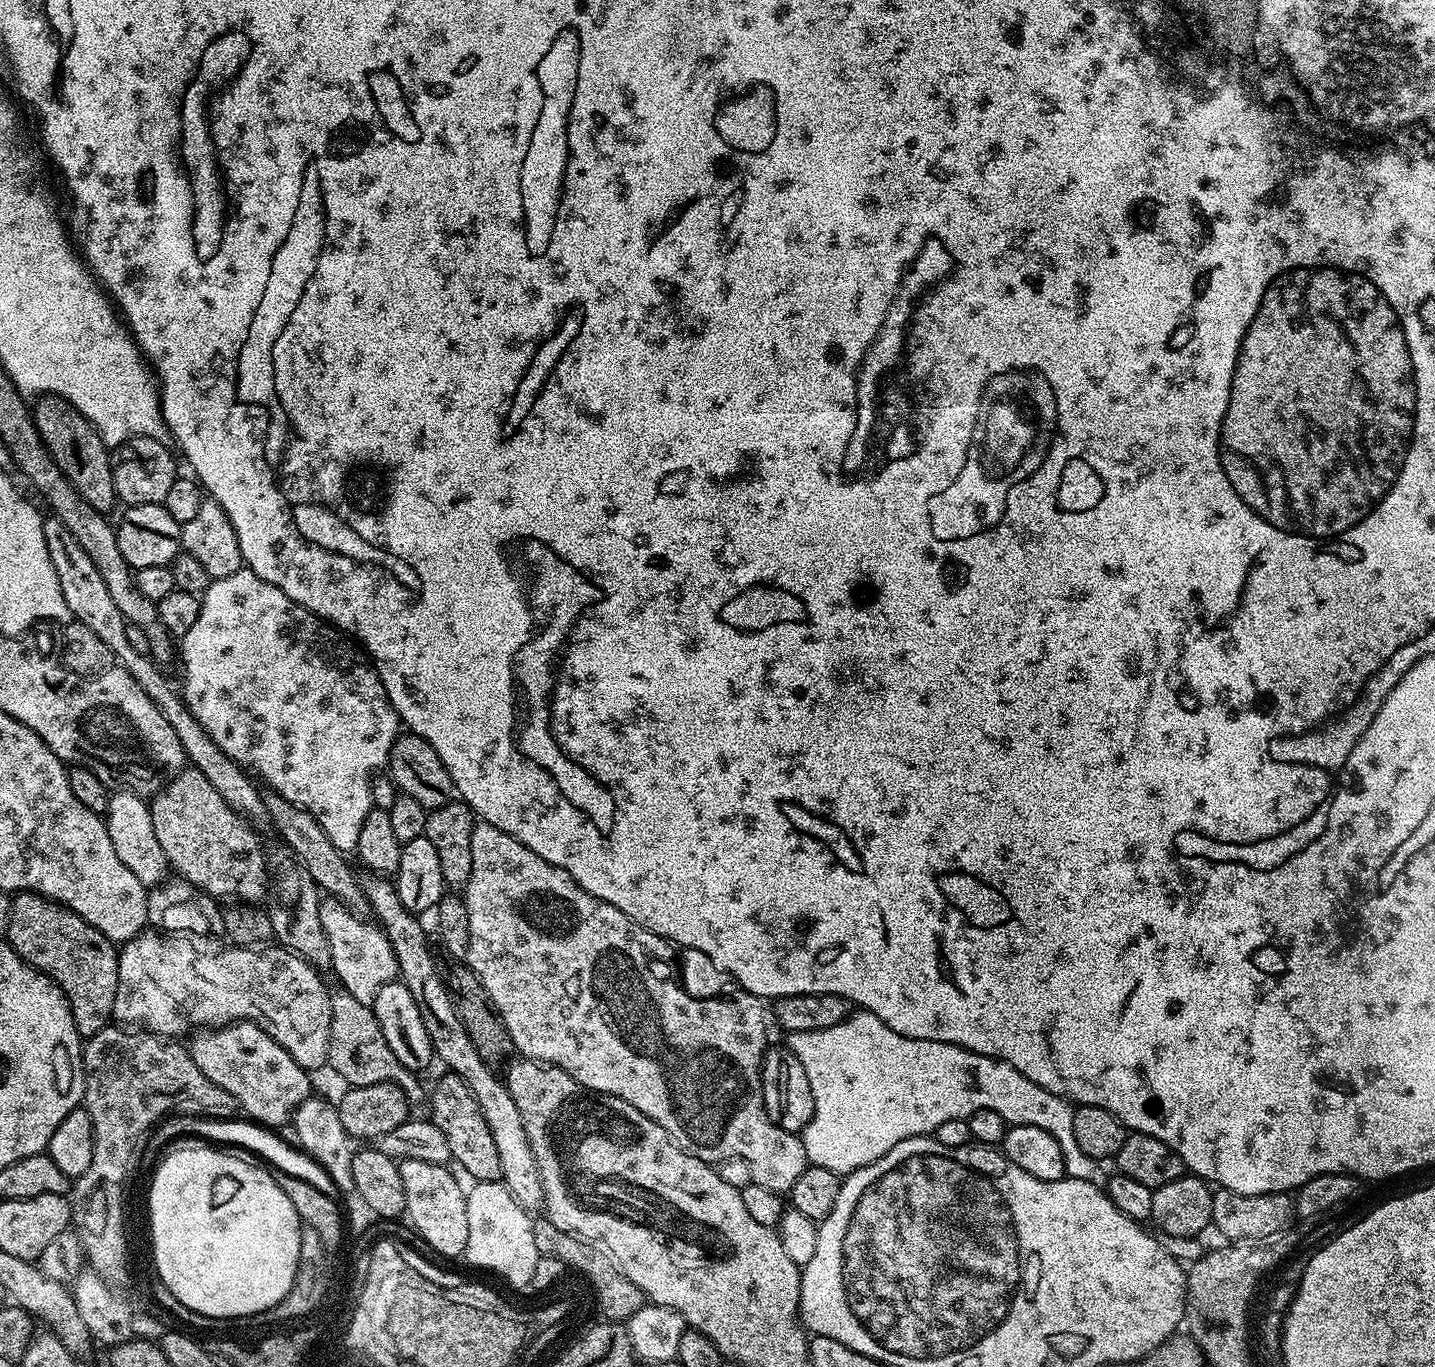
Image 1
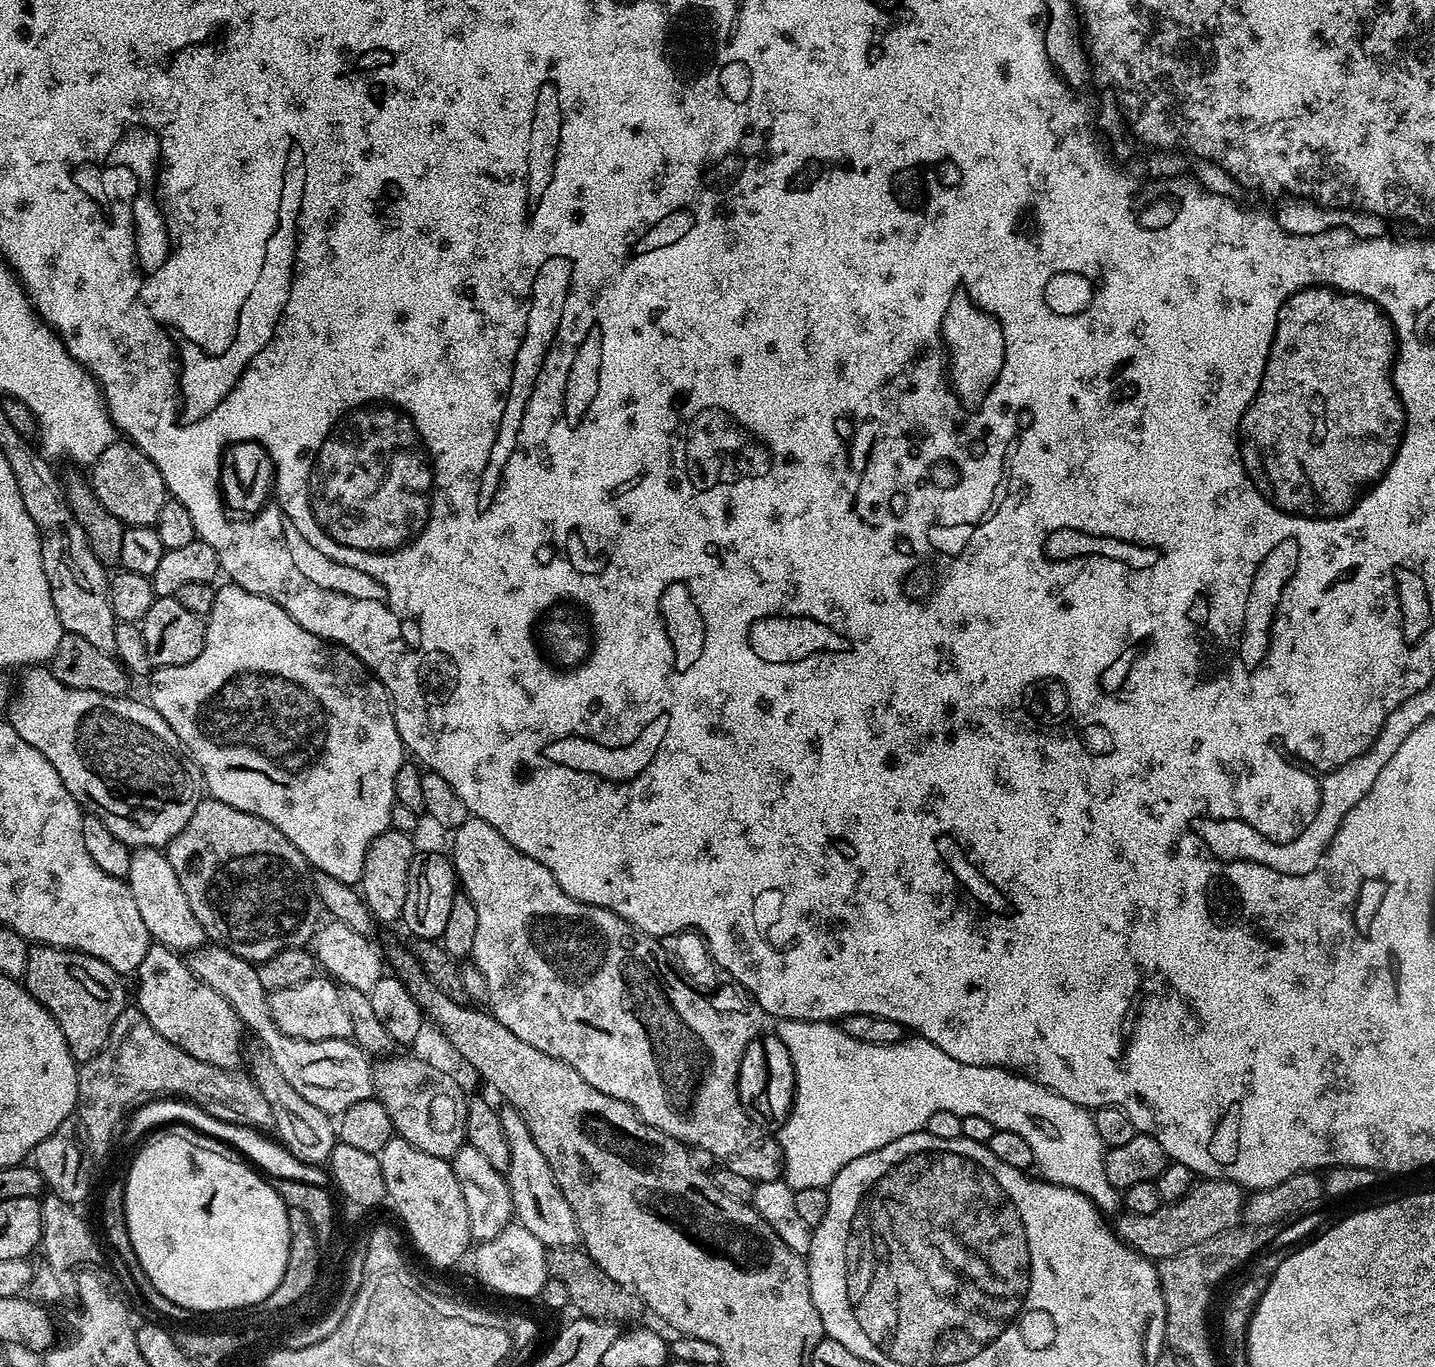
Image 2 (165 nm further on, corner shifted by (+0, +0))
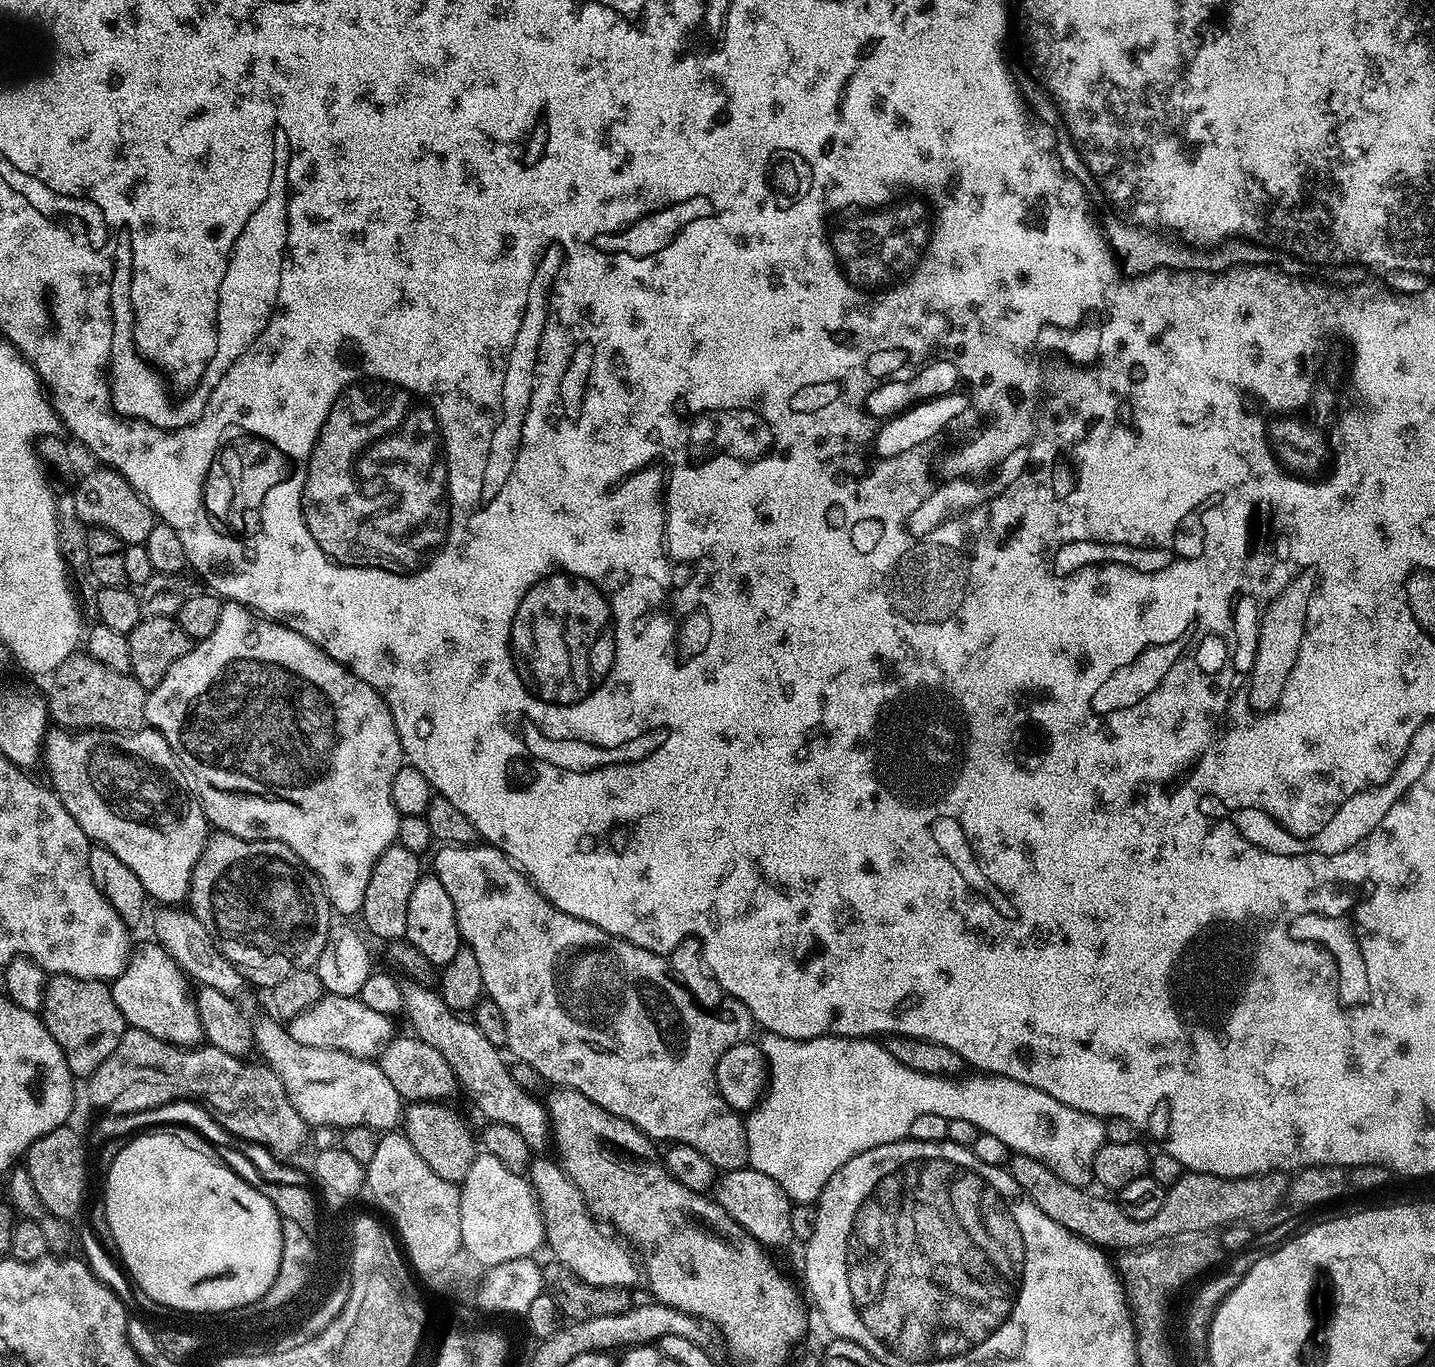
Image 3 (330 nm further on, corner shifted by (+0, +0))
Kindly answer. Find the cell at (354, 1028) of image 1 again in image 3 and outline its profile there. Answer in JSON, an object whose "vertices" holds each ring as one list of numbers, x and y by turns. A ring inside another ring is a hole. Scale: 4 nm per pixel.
{"vertices":[[412,1102,406,1108,406,1135,408,1140,422,1154,426,1166,438,1174,438,1178,446,1178,446,1182,454,1185,464,1183,466,1174,478,1154,478,1140,472,1137,467,1124,454,1112,438,1102]]}

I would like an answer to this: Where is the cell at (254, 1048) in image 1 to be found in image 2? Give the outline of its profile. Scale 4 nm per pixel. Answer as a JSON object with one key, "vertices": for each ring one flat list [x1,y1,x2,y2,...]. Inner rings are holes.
{"vertices":[[149,943,146,958,136,967,135,979,140,979,140,989,136,992,135,1007,174,1046,186,1050,194,1058,202,1062,210,1062,210,1066,239,1069,242,1064,242,1048,240,1052,240,1035,246,1032,246,1027,238,1018,238,1014,210,986,200,981,189,970,185,957,174,952,164,944]]}

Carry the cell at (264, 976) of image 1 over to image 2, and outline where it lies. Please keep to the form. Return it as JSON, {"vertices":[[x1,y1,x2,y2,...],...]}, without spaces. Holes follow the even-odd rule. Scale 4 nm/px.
{"vertices":[[314,974,298,986,271,993,268,1005,277,1026,288,1036,299,1040,347,1040,352,1034,350,1014,342,1006,340,988,327,975]]}

